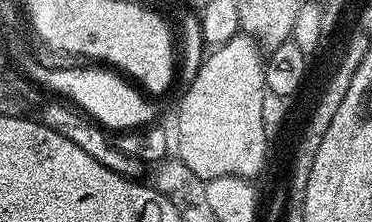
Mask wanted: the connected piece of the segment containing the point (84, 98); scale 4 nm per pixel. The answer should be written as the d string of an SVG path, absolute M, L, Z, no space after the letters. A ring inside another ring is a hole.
M102 65L82 66L86 67L62 67L59 71L48 72L47 85L52 90L59 91L63 100L69 101L91 119L101 123L103 128L142 129L155 122L155 100L143 94L133 82L127 81L121 74L110 77L110 69Z

